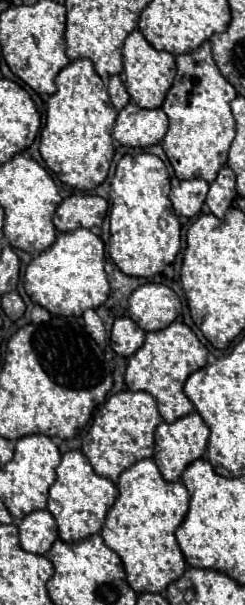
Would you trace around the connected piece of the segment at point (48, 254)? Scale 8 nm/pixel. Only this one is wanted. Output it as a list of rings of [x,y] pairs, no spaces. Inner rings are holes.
[[[76,229],[60,233],[52,247],[32,259],[24,274],[24,289],[30,299],[52,315],[80,317],[86,309],[100,307],[110,293],[110,285],[104,271],[104,243],[90,229]]]

